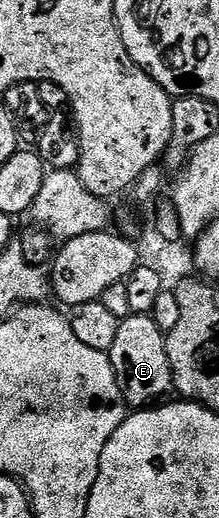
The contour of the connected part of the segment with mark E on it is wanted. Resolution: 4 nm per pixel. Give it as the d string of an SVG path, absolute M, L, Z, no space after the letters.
M131 314L121 320L116 329L116 341L108 354L127 408L146 409L161 400L158 399L161 395L171 394L174 378L168 361L166 335L150 315Z

